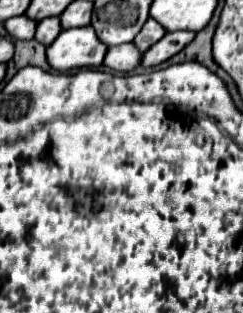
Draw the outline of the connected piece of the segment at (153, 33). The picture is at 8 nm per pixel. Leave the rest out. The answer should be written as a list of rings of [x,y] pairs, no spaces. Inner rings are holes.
[[[150,18],[148,22],[146,22],[146,26],[140,30],[140,34],[138,34],[138,38],[134,40],[134,44],[142,50],[142,52],[146,52],[150,46],[154,46],[162,36],[166,34],[166,30],[162,28],[162,24],[158,24],[154,18]]]

